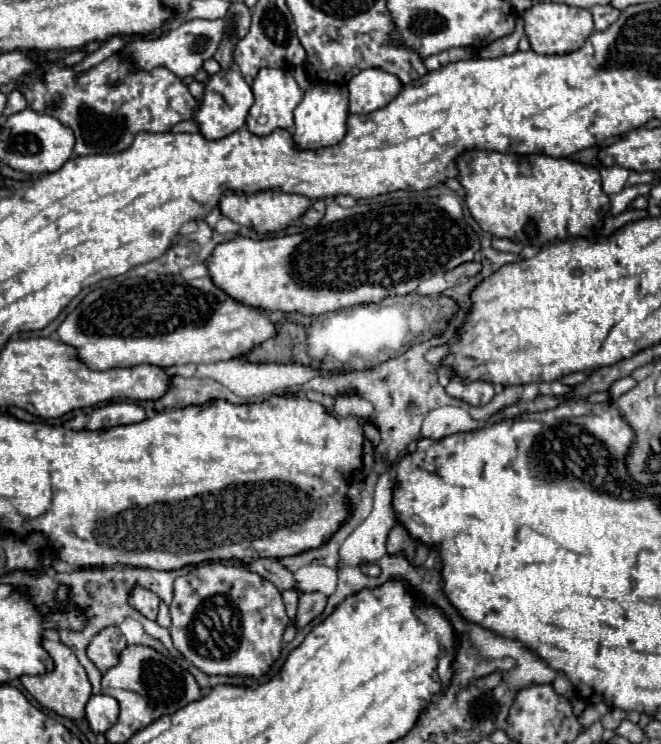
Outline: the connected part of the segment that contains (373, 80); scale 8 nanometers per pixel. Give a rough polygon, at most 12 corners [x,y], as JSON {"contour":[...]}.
{"contour":[[378,68],[348,82],[350,114],[384,108],[402,84]]}

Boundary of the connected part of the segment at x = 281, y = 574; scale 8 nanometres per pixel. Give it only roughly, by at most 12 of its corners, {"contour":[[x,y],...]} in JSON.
{"contour":[[254,560],[248,568],[270,580],[280,592],[294,578],[278,560]]}

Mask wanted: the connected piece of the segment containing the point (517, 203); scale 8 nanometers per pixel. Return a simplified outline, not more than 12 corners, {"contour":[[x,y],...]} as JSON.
{"contour":[[488,150],[458,162],[484,232],[544,246],[610,210],[594,166]]}

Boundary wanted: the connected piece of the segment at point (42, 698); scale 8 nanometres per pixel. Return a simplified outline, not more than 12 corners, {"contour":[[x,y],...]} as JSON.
{"contour":[[42,640],[54,670],[20,676],[48,710],[78,720],[92,694],[74,652]]}

